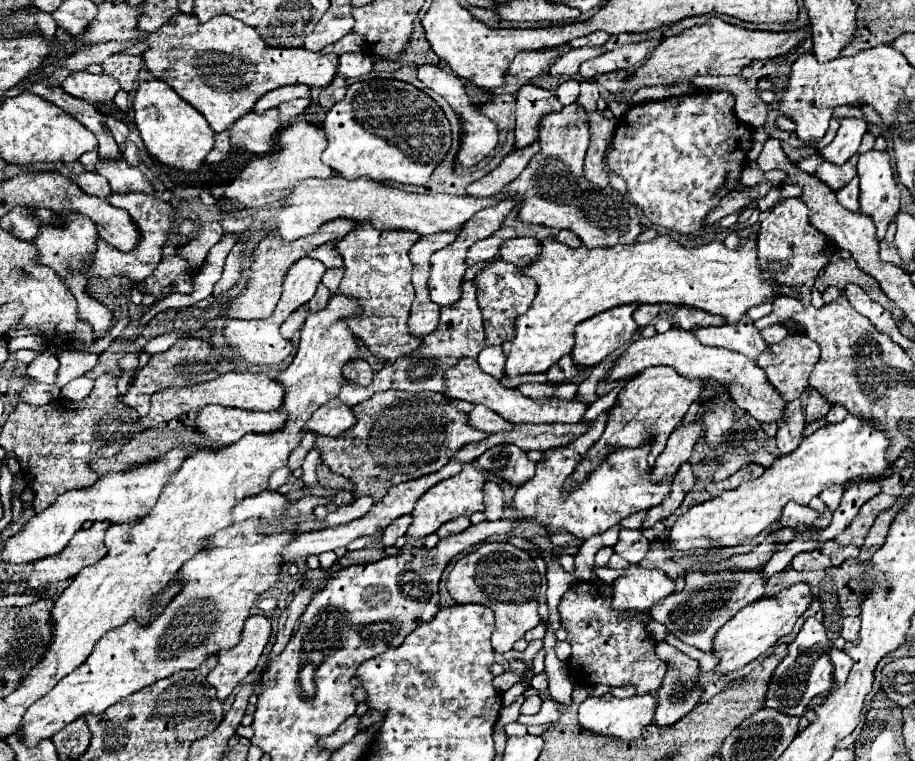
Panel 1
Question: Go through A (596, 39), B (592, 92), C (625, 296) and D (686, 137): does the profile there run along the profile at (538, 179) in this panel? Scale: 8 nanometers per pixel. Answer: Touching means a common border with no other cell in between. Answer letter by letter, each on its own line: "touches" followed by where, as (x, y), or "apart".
A: apart
B: touches (581, 107)
C: touches (608, 246)
D: touches (634, 205)

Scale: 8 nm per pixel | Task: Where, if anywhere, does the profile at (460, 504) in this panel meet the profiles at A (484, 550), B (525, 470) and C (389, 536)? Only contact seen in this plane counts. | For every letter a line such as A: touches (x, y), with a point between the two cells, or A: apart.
A: apart
B: touches (480, 469)
C: touches (410, 523)

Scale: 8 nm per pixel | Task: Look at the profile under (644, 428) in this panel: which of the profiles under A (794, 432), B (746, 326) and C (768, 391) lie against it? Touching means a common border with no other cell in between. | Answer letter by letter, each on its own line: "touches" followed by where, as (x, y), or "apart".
A: apart
B: apart
C: touches (672, 368)

